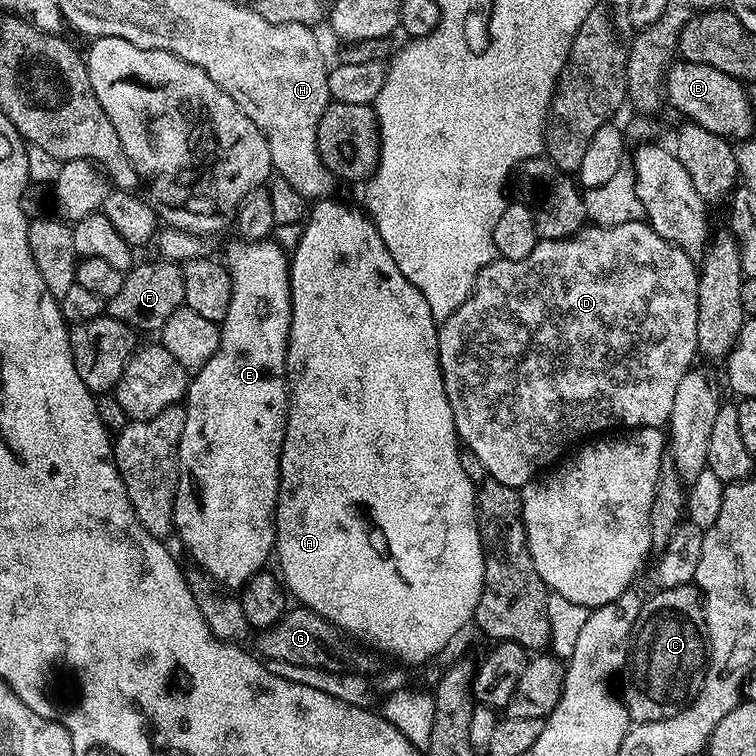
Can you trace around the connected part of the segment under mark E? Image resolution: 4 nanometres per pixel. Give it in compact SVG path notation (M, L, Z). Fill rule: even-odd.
M244 242L241 248L232 256L230 271L232 273L232 297L226 310L226 318L220 324L220 341L218 350L188 381L186 403L183 405L186 414L186 426L182 426L182 438L176 455L176 497L172 507L172 526L175 535L180 535L182 543L188 547L188 552L197 560L199 567L217 585L228 590L240 590L256 572L265 567L264 564L273 555L276 546L276 495L280 485L280 451L284 445L284 431L288 421L289 395L286 391L286 369L284 359L288 353L288 331L292 321L292 295L288 281L289 257L276 244L271 242Z

